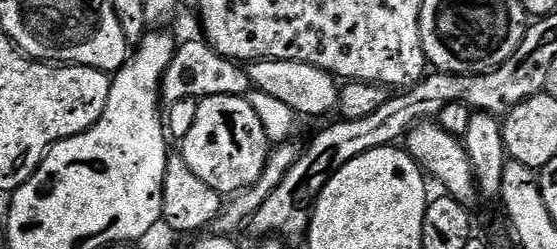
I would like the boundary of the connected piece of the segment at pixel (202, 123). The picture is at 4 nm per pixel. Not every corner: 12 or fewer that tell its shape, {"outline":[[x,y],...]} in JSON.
{"outline":[[198,99],[181,157],[221,196],[249,189],[269,143],[250,101]]}

